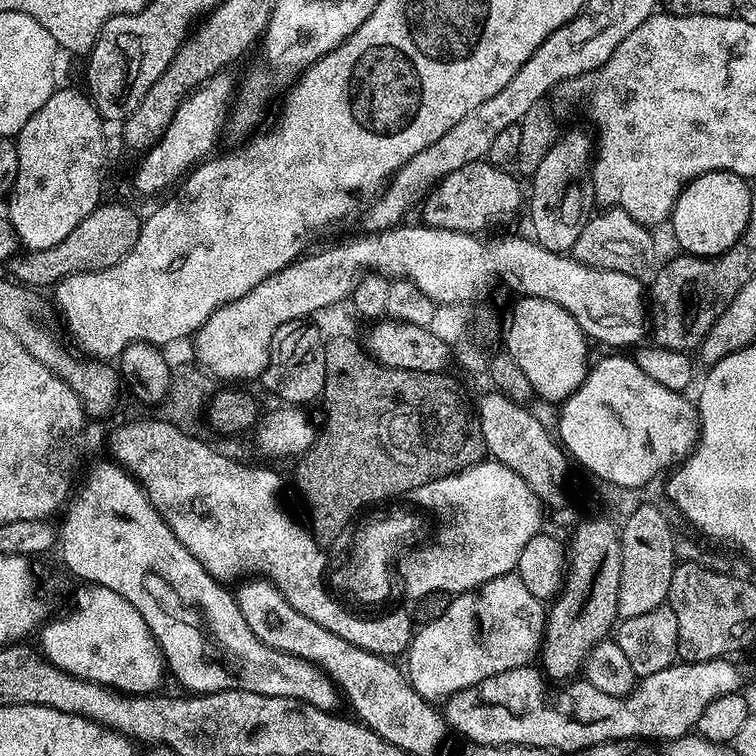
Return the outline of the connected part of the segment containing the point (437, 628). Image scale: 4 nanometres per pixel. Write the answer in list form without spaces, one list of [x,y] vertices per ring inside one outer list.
[[[515,574],[499,576],[486,582],[480,588],[470,592],[461,592],[453,595],[448,609],[437,620],[429,624],[422,623],[415,629],[411,644],[408,645],[406,659],[408,681],[426,699],[439,701],[439,696],[449,698],[490,678],[494,674],[502,674],[511,668],[523,668],[528,660],[537,653],[543,639],[546,623],[546,608],[522,582],[522,578]]]

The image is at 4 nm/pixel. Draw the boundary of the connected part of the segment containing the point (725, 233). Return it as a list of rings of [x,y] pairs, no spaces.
[[[707,172],[694,178],[682,191],[670,217],[672,232],[689,256],[717,256],[746,230],[750,214],[754,211],[749,181],[733,172]]]

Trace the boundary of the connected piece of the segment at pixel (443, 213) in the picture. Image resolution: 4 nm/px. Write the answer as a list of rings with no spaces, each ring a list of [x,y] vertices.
[[[487,159],[470,162],[444,177],[432,190],[434,192],[429,196],[428,202],[424,206],[423,223],[430,228],[445,228],[455,232],[471,232],[473,234],[483,233],[483,228],[488,228],[491,224],[504,224],[507,220],[514,219],[519,212],[521,215],[526,192],[525,189],[524,192],[520,189],[519,182],[521,183],[511,171],[497,168],[496,165],[488,163]]]

